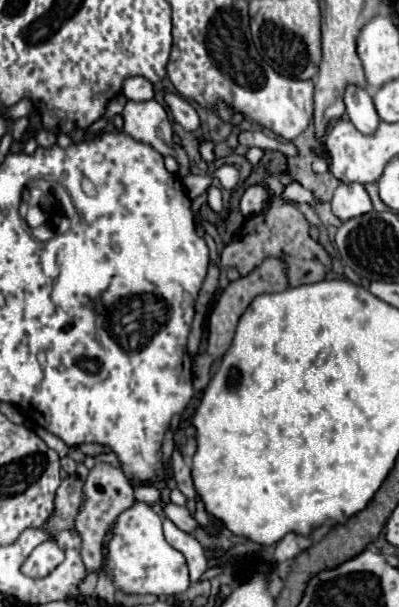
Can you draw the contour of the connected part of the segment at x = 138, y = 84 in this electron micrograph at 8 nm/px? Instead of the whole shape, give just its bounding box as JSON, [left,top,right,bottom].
[122,76,154,102]

